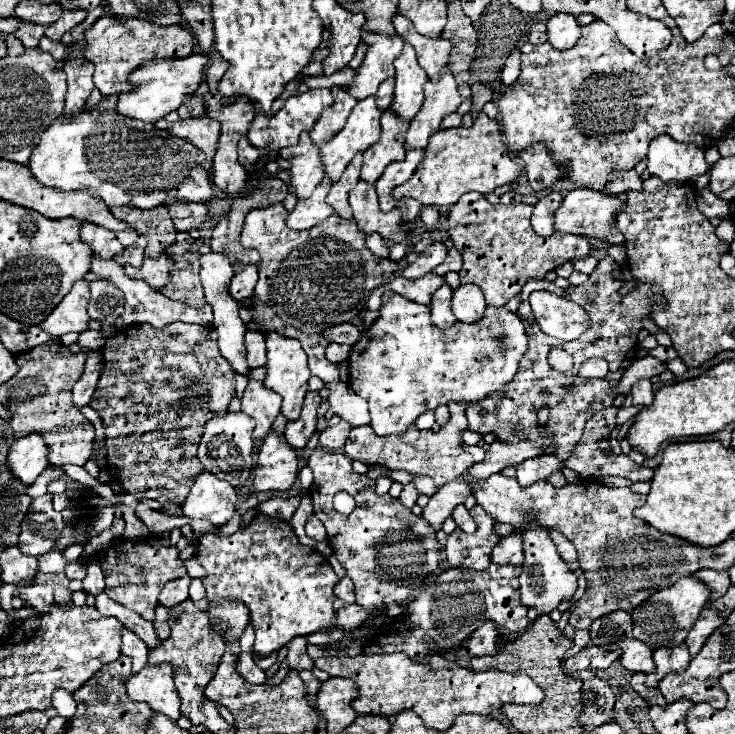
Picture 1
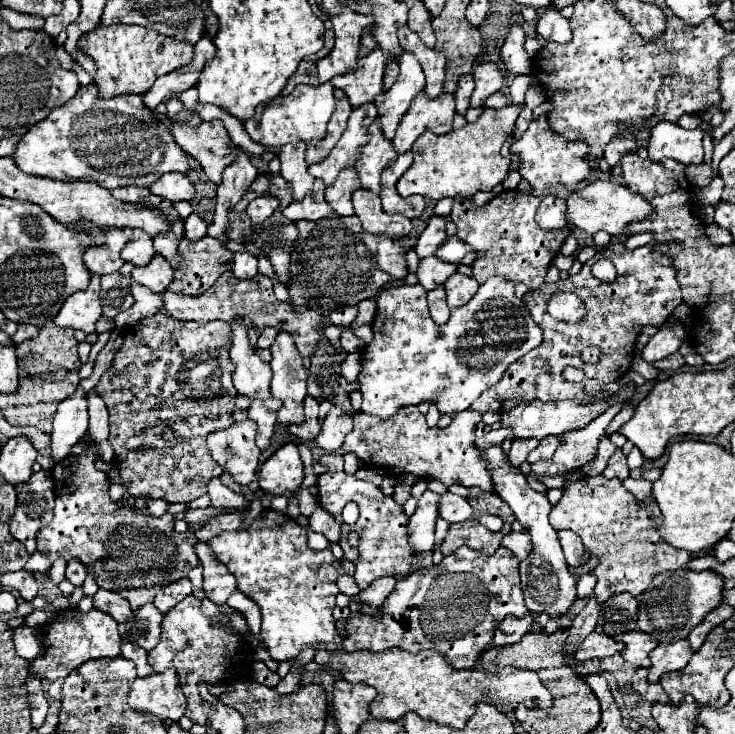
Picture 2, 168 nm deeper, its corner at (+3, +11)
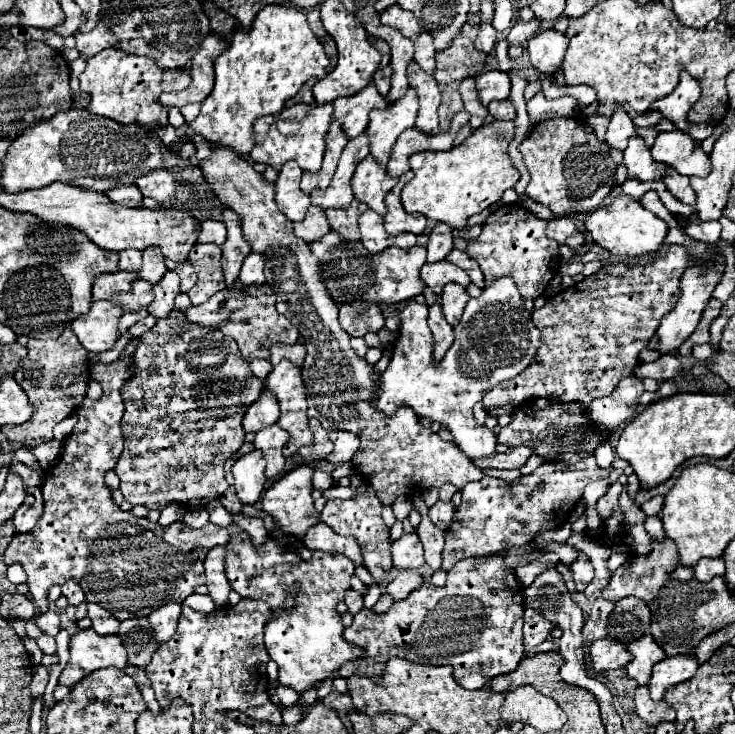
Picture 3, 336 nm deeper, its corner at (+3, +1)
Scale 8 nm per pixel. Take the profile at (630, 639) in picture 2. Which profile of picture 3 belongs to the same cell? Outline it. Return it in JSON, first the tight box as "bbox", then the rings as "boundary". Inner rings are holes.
{"bbox":[626,635,666,685],"boundary":[[[644,635],[628,645],[628,651],[632,653],[632,661],[626,665],[626,671],[632,679],[636,679],[640,685],[646,685],[650,681],[652,667],[662,661],[666,655],[660,651],[652,635]]]}

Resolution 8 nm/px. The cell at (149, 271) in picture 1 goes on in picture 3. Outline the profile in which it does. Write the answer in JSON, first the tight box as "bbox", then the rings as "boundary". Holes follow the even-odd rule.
{"bbox":[148,271,178,317],"boundary":[[[166,271],[164,277],[152,287],[154,301],[148,305],[148,313],[154,317],[168,317],[174,307],[174,297],[178,291],[178,275],[174,271]]]}

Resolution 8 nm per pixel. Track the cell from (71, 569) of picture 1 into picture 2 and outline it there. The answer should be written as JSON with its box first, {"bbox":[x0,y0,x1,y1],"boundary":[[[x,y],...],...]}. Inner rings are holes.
{"bbox":[66,559,86,587],"boundary":[[[70,559],[70,561],[68,561],[66,579],[68,579],[72,585],[76,585],[76,587],[80,587],[80,585],[84,583],[84,579],[86,579],[86,569],[84,569],[84,565],[82,565],[78,559]]]}

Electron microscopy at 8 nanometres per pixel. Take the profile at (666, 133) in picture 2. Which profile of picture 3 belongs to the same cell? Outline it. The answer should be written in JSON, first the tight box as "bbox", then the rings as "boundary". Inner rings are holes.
{"bbox":[652,129,710,177],"boundary":[[[678,129],[658,133],[656,143],[652,145],[652,157],[688,177],[704,177],[710,171],[708,155],[700,147],[694,147],[690,135]]]}

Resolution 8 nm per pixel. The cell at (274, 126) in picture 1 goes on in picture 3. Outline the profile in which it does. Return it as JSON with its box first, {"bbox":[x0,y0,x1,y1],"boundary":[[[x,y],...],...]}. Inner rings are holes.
{"bbox":[250,103,332,171],"boundary":[[[296,103],[292,107],[286,107],[280,115],[264,115],[256,119],[254,123],[254,149],[250,153],[252,161],[270,165],[270,167],[282,167],[286,161],[294,159],[304,171],[318,171],[322,163],[322,155],[326,149],[326,133],[332,117],[332,103],[324,105],[308,105],[308,103]]]}

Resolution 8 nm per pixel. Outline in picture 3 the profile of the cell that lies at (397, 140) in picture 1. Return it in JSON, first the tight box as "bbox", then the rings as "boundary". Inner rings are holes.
{"bbox":[352,155,398,215],"boundary":[[[368,155],[366,159],[360,161],[356,167],[356,173],[352,177],[352,189],[354,197],[362,203],[366,203],[370,209],[374,209],[380,215],[386,215],[386,205],[384,205],[384,195],[398,183],[396,177],[390,177],[386,169],[372,157]]]}

